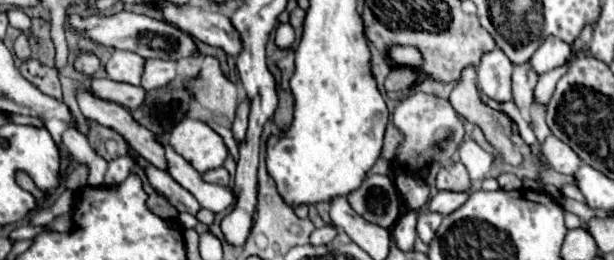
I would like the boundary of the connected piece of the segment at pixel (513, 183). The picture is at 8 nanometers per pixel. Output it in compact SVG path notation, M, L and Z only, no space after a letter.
M512 173L500 175L500 177L498 177L498 183L500 183L500 187L502 187L504 191L512 191L512 189L520 189L520 187L522 187L522 179L516 177L516 175L512 175Z

